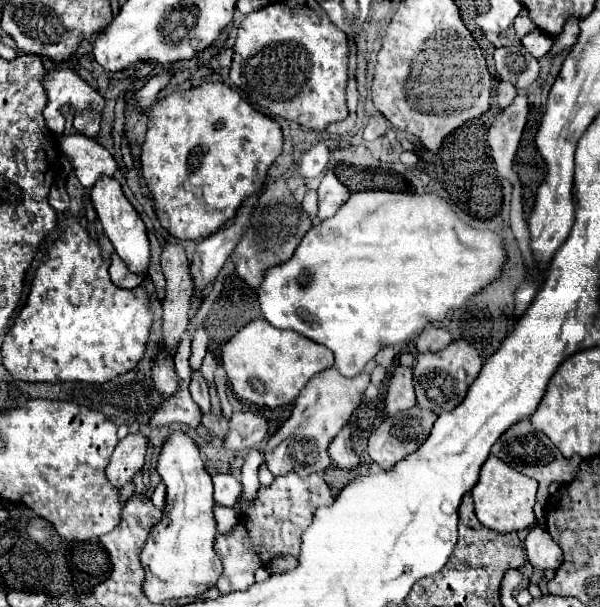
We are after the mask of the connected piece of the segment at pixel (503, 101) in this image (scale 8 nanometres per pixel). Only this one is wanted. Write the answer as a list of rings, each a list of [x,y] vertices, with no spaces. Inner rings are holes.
[[[501,82],[501,84],[497,86],[497,102],[499,102],[501,108],[507,108],[507,106],[513,102],[515,96],[517,96],[517,90],[513,88],[513,84]]]

